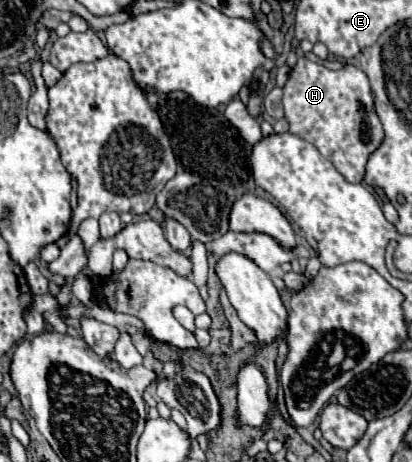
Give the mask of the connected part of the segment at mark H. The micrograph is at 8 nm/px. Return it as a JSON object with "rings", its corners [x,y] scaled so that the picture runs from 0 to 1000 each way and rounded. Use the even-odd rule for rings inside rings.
{"rings":[[[726,123],[721,141],[706,149],[701,175],[687,188],[687,236],[692,258],[701,262],[701,288],[760,310],[769,327],[789,335],[847,396],[881,392],[886,344],[915,323],[915,310],[925,310],[925,266],[905,232],[905,206],[896,201],[896,171],[871,145],[837,141],[823,154],[803,154],[740,123]]]}

